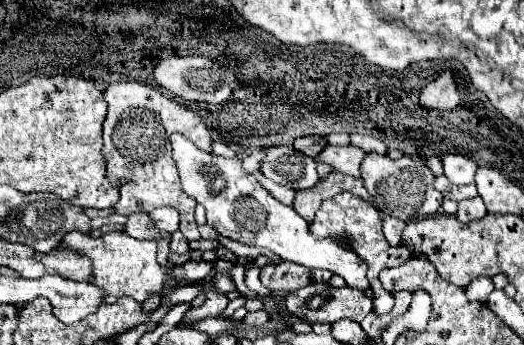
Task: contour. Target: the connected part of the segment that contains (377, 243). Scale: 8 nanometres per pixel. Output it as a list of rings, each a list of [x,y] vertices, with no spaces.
[[[338,193],[326,201],[322,201],[314,223],[310,225],[310,231],[316,237],[352,237],[354,239],[354,253],[358,257],[362,257],[368,263],[368,279],[370,279],[370,287],[374,291],[374,311],[378,315],[390,313],[390,309],[394,307],[394,297],[390,291],[386,291],[378,279],[378,273],[386,267],[398,267],[402,263],[406,263],[410,259],[410,251],[406,247],[392,247],[388,245],[388,241],[384,239],[382,233],[382,217],[378,213],[378,209],[374,209],[370,203],[352,197],[352,193]]]

